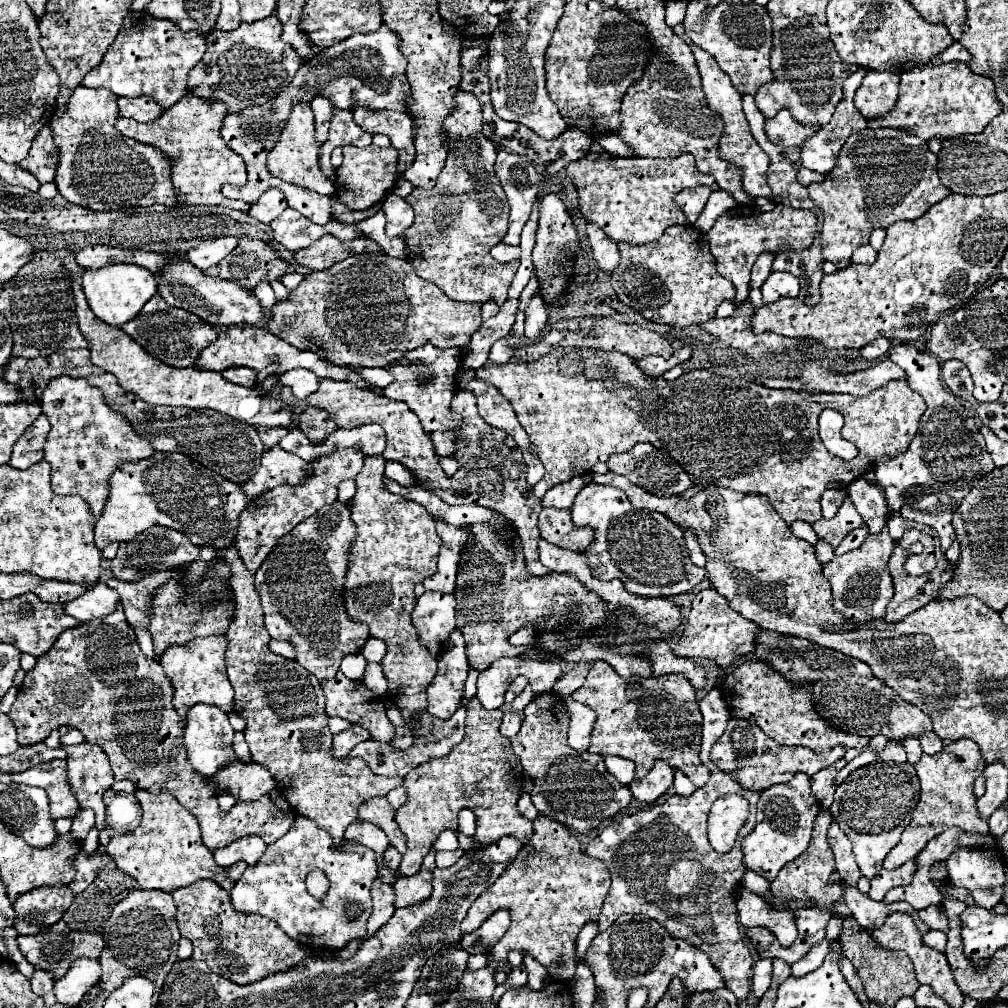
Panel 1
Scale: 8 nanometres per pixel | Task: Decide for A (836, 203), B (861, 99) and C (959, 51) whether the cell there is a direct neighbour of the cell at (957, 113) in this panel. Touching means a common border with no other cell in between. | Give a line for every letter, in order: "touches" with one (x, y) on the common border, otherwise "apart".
A: touches (900, 127)
B: touches (893, 106)
C: touches (951, 61)

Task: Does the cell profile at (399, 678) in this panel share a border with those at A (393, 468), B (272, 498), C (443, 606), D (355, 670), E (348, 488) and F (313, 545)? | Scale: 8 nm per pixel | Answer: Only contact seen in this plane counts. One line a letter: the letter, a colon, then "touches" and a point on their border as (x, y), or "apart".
A: touches (384, 468)
B: touches (361, 468)
C: touches (417, 632)
D: apart
E: touches (355, 492)
F: touches (348, 571)

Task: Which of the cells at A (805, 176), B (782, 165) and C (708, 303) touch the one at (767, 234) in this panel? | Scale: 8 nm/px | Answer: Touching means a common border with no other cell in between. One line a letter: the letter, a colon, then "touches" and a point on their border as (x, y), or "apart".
A: apart
B: touches (793, 207)
C: touches (717, 270)

